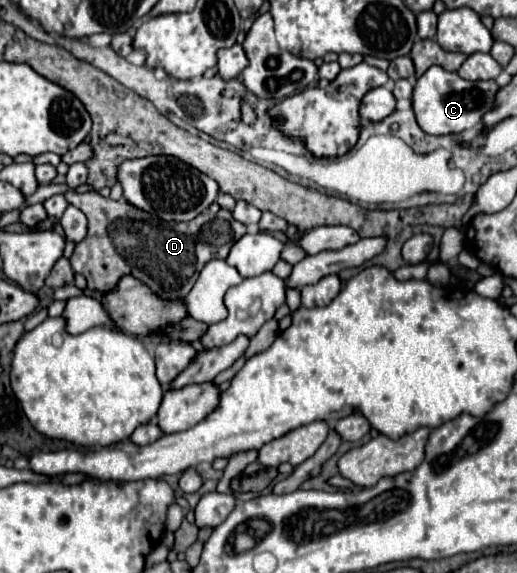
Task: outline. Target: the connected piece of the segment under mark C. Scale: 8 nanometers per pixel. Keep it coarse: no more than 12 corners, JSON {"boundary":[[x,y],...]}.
{"boundary":[[434,65],[416,81],[422,131],[452,135],[496,107],[496,81]]}

